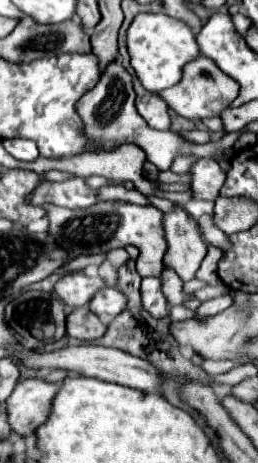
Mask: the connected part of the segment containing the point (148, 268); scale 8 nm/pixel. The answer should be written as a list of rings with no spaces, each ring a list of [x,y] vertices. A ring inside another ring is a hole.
[[[97,202],[89,208],[69,210],[43,204],[49,218],[49,234],[63,248],[71,248],[75,256],[79,254],[97,254],[107,252],[111,248],[121,248],[133,244],[139,248],[137,272],[141,278],[159,276],[163,270],[163,254],[165,254],[165,232],[161,228],[163,212],[155,206],[139,206],[131,202]]]

